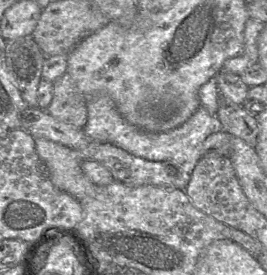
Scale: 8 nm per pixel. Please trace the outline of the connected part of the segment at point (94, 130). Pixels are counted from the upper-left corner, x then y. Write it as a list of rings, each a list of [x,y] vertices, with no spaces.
[[[97,94],[87,97],[86,106],[87,123],[84,126],[83,131],[88,137],[96,142],[112,144],[133,156],[148,161],[161,162],[173,166],[176,173],[173,173],[172,171],[168,173],[173,177],[173,181],[171,181],[169,185],[170,187],[184,192],[189,184],[197,162],[202,158],[201,148],[204,141],[209,135],[221,130],[217,115],[211,115],[202,106],[184,124],[171,131],[162,133],[146,132],[127,123],[117,111],[114,102],[107,95]]]

